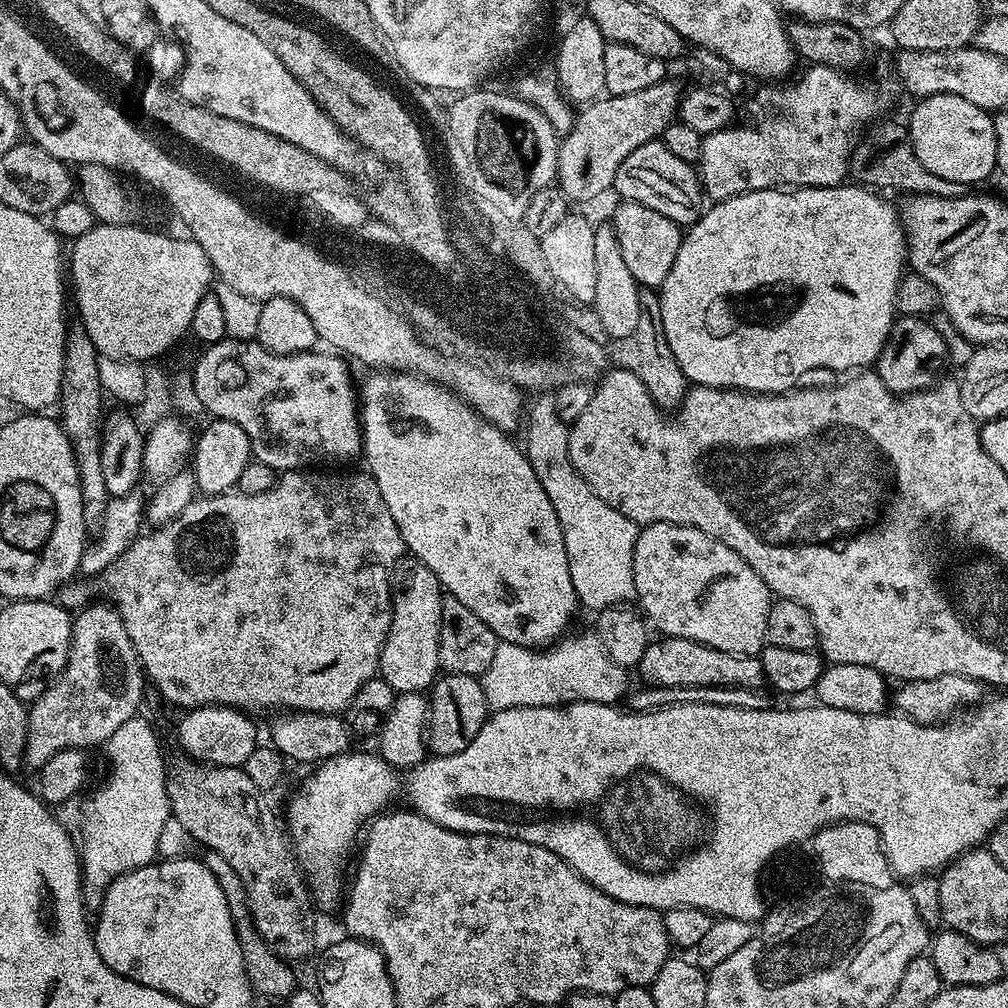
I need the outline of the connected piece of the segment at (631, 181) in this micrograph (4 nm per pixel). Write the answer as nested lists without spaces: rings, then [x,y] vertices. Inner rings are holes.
[[[659,139],[638,146],[638,150],[618,166],[614,192],[617,192],[617,197],[650,206],[650,210],[658,210],[658,214],[666,214],[666,218],[681,226],[695,224],[702,215],[702,185],[697,169],[670,154]]]

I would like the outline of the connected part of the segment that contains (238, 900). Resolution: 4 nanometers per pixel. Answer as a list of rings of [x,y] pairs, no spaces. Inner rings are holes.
[[[208,852],[203,857],[203,861],[214,874],[214,878],[218,878],[218,886],[222,886],[222,890],[226,894],[226,902],[230,906],[234,930],[238,934],[238,942],[242,946],[242,962],[246,966],[246,978],[252,983],[253,993],[260,995],[261,992],[264,996],[290,997],[298,988],[296,976],[292,973],[293,965],[273,954],[266,946],[264,939],[257,934],[252,921],[252,911],[248,905],[248,895],[242,886],[242,878],[238,878],[238,874],[234,874],[234,866],[230,866],[230,862],[226,862],[226,858],[222,858],[216,852]]]

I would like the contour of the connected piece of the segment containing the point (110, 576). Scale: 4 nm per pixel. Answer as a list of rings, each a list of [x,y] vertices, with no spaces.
[[[288,470],[283,474],[277,475],[276,482],[272,488],[260,494],[246,494],[233,490],[230,492],[221,492],[219,496],[201,495],[192,500],[174,522],[155,530],[145,531],[136,536],[131,544],[123,553],[103,573],[102,580],[108,587],[107,599],[120,611],[122,622],[126,626],[126,634],[130,634],[134,650],[140,656],[140,667],[144,669],[145,677],[154,687],[160,691],[161,696],[169,700],[172,704],[177,704],[180,710],[191,710],[193,708],[205,708],[207,704],[222,704],[226,708],[238,708],[242,712],[257,714],[264,712],[267,708],[280,708],[276,710],[291,710],[294,712],[330,712],[340,714],[351,704],[352,699],[362,690],[362,686],[373,676],[377,675],[380,667],[380,655],[384,649],[384,643],[388,637],[388,631],[392,625],[392,590],[390,581],[392,571],[396,568],[396,563],[405,555],[404,539],[394,522],[394,514],[386,506],[386,498],[382,498],[382,490],[378,490],[378,482],[367,471],[361,472],[304,472],[305,470]]]

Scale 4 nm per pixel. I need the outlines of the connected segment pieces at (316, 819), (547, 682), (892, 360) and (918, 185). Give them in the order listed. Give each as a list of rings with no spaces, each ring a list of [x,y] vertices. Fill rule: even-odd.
[[[355,750],[330,758],[309,772],[312,773],[301,782],[300,789],[288,804],[286,828],[313,901],[319,907],[321,904],[324,908],[332,908],[342,900],[340,887],[346,884],[344,867],[348,864],[352,847],[355,844],[357,847],[365,825],[381,815],[399,794],[401,773],[391,768],[378,754],[372,753],[371,756],[368,752]]]
[[[595,631],[580,632],[577,636],[565,635],[555,641],[554,646],[539,648],[523,648],[517,644],[497,643],[494,658],[482,677],[484,693],[488,699],[489,709],[501,708],[554,708],[562,704],[577,704],[579,700],[589,700],[599,704],[615,705],[629,695],[629,673],[619,668],[606,654],[599,636]]]
[[[901,315],[892,325],[892,334],[880,351],[874,371],[886,382],[886,386],[903,398],[913,392],[923,392],[933,387],[932,375],[936,367],[948,355],[947,344],[931,319],[922,316]]]
[[[877,123],[852,149],[850,176],[853,181],[873,190],[893,188],[894,191],[904,192],[903,194],[908,196],[954,198],[965,195],[965,185],[946,182],[946,178],[938,178],[938,174],[930,174],[930,170],[926,170],[926,166],[918,162],[918,154],[914,154],[914,146],[908,139],[908,130],[903,123],[883,124]]]

